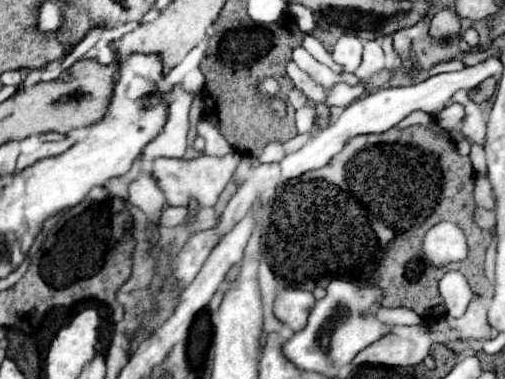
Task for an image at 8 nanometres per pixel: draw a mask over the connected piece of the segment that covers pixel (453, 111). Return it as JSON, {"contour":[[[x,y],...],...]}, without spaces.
{"contour":[[[460,103],[448,105],[448,107],[436,117],[438,125],[440,125],[442,129],[448,129],[448,131],[456,129],[462,119],[464,119],[464,105],[460,105]]]}

